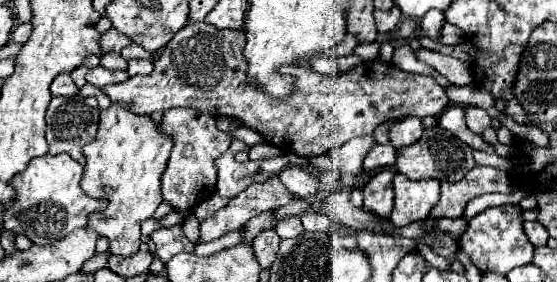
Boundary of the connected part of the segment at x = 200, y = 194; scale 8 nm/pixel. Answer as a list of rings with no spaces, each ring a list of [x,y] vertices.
[[[167,109],[161,119],[161,131],[171,135],[175,141],[167,169],[161,177],[161,195],[173,209],[187,213],[195,209],[199,201],[205,201],[215,193],[215,159],[229,149],[233,137],[217,129],[213,115],[195,109]]]

